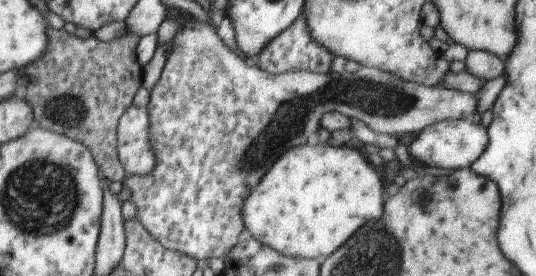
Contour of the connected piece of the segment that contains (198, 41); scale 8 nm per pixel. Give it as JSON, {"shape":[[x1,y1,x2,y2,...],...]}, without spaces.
{"shape":[[193,16,183,28,175,35,173,40,174,49,168,56,164,64,163,72,159,80,154,84,150,91,150,99,148,103,148,117,150,120,150,143,154,148,156,156,156,167,149,175,139,176,131,175,123,180,123,187,127,187,131,191,131,201,136,204,137,218,141,224,149,231,155,240,158,240,166,249,182,252,192,256,195,260,202,258,225,257,245,235,243,218,243,204,247,195,252,188,257,186,260,178,269,170,269,167,283,154,288,148,294,148,297,144,301,145,307,142,307,138,318,131,320,126,320,118,328,112,341,113,349,118,358,118,376,132,377,134,416,135,420,130,431,126,436,122,447,119,467,119,471,120,476,112,475,95,462,93,456,90,446,89,441,85,422,85,411,81,400,80,391,72,379,70,379,68,361,65,359,70,354,73,344,71,336,73,331,71,329,74,322,75,311,71,289,71,280,75,273,75,265,72,263,69,257,68,252,61,250,64,243,61,235,52,232,52,217,35,215,26,210,27,209,24,197,21]]}

